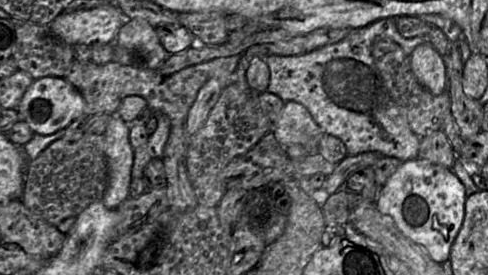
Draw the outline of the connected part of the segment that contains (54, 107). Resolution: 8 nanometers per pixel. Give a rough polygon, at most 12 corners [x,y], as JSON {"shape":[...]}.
{"shape":[[65,78],[34,80],[17,112],[51,135],[84,116],[85,101]]}

